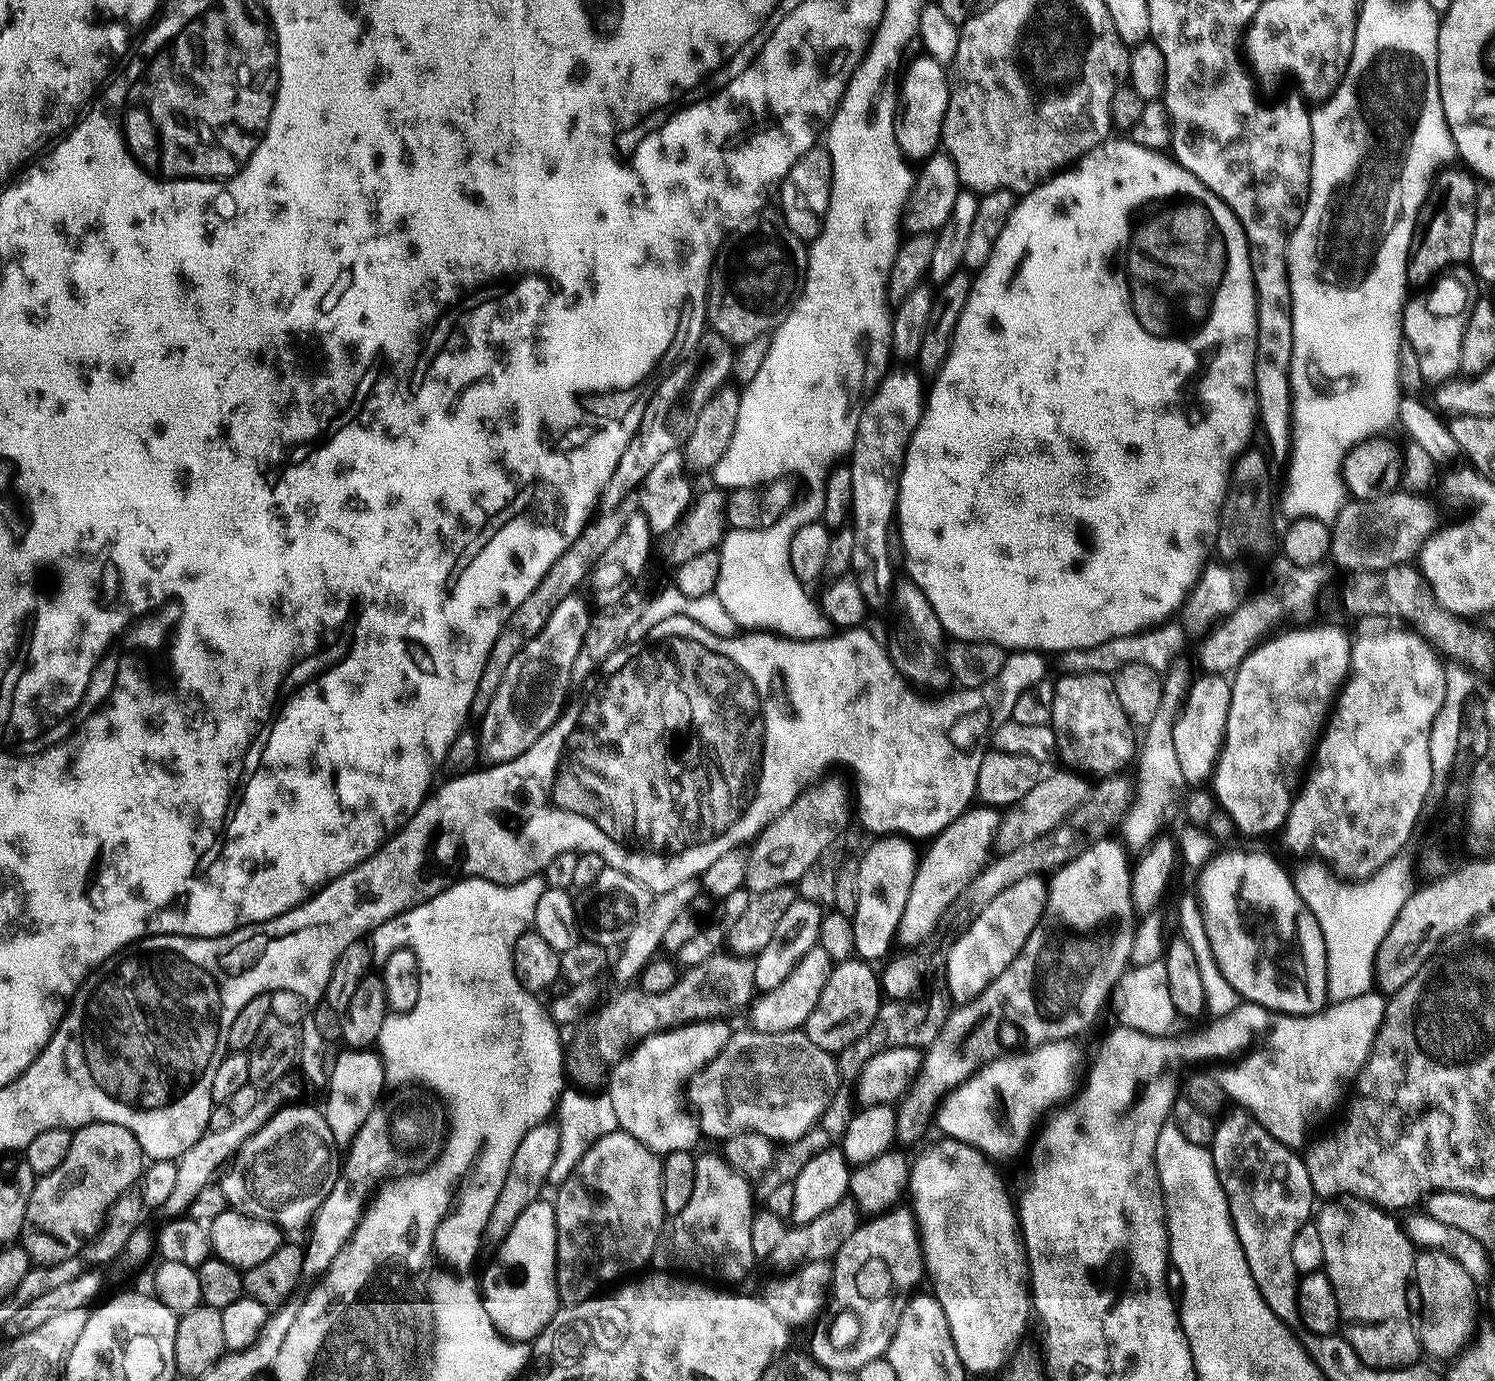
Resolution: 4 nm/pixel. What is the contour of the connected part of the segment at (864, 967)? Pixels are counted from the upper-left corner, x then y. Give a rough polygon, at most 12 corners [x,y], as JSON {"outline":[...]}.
{"outline":[[871,959],[833,967],[806,1021],[829,1045],[859,1045],[881,1015]]}

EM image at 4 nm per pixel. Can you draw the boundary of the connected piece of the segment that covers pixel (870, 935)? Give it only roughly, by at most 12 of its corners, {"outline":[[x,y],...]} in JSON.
{"outline":[[878,838],[859,857],[854,939],[897,936],[918,858]]}

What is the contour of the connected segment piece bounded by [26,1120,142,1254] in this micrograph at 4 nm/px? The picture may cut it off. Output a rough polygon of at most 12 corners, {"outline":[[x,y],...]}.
{"outline":[[109,1120],[77,1127],[26,1221],[61,1253],[92,1240],[142,1153]]}

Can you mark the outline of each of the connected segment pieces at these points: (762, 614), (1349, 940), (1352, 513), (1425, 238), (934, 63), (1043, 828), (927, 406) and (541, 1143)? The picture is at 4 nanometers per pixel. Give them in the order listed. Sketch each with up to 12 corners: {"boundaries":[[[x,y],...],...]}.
{"boundaries":[[[792,505],[766,528],[731,529],[715,598],[668,586],[655,622],[685,616],[719,636],[830,630],[790,566]],[[1305,874],[1326,938],[1327,991],[1365,995],[1404,880]],[[1424,498],[1349,499],[1330,560],[1349,573],[1407,564],[1436,530]],[[1445,166],[1420,207],[1409,285],[1471,257],[1478,180]],[[926,54],[903,69],[896,141],[909,161],[933,155],[950,76]],[[1079,771],[1047,773],[1001,815],[997,849],[1045,839],[1087,802]],[[1019,197],[900,466],[953,641],[1167,621],[1258,428],[1238,218]],[[545,1120],[522,1138],[487,1222],[494,1246],[543,1193],[559,1150]]]}

